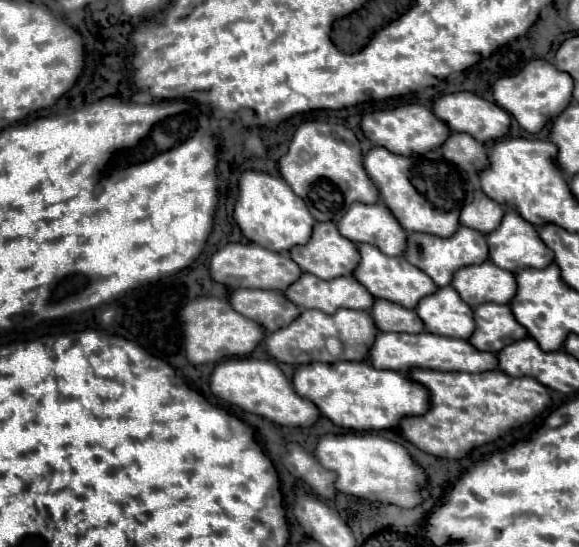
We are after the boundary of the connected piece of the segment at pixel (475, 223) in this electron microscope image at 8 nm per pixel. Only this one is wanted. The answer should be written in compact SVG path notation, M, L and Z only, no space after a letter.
M478 190L474 194L474 200L462 210L460 222L482 234L490 234L494 228L498 228L502 216L504 216L504 208L498 202L490 200L482 190Z

